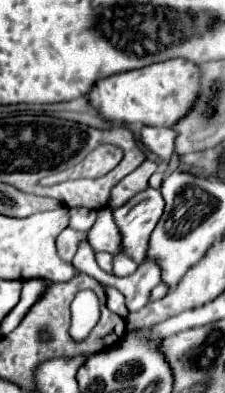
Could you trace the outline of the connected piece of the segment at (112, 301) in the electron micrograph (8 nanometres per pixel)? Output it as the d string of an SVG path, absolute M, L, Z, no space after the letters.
M104 285L104 291L106 291L106 307L112 313L118 313L120 317L126 317L128 309L126 309L126 303L124 303L124 295L118 289L108 287L108 285Z

